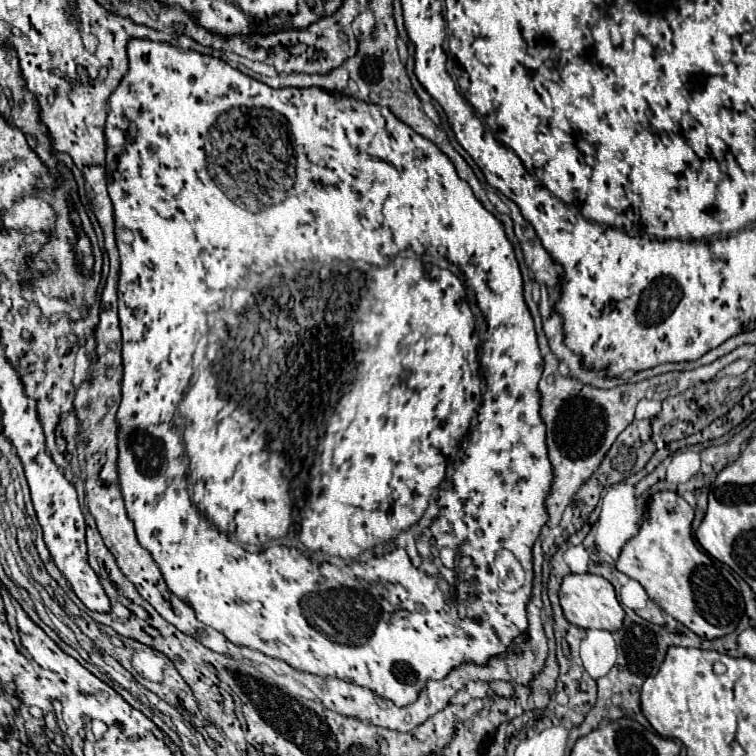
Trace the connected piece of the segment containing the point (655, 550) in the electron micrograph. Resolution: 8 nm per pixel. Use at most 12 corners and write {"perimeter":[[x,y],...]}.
{"perimeter":[[656,492],[616,568],[694,634],[736,630],[742,594]]}

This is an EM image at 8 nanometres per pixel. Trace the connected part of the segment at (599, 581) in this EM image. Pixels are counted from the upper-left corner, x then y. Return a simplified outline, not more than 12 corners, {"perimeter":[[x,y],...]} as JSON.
{"perimeter":[[594,574],[566,576],[560,606],[580,628],[614,632],[624,610]]}

